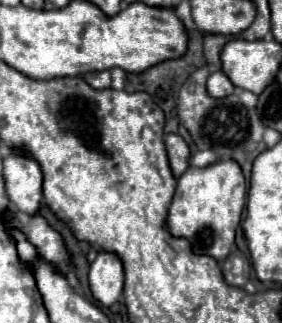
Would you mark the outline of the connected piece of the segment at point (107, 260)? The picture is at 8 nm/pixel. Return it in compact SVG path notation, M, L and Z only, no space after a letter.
M100 252L94 264L90 266L88 282L90 282L92 296L100 304L112 306L120 298L122 284L124 284L124 272L122 272L120 258L110 252Z

